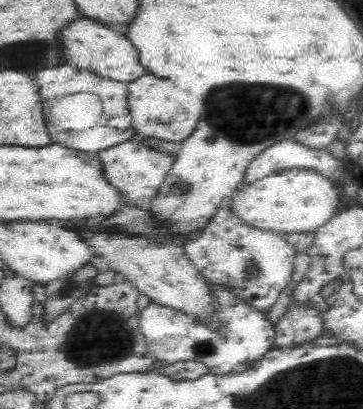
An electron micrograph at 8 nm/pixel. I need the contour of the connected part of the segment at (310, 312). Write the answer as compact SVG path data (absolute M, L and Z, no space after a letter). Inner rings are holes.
M290 297L285 298L280 310L277 313L279 321L275 323L276 332L276 347L289 348L300 344L306 344L310 340L319 336L319 333L324 329L323 314L319 311L319 307L313 304L303 304L297 302Z

